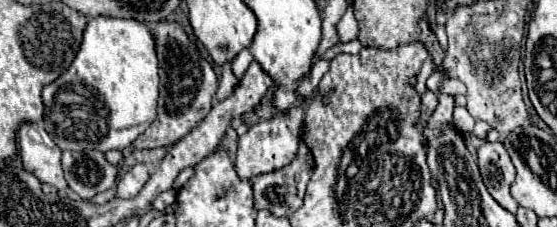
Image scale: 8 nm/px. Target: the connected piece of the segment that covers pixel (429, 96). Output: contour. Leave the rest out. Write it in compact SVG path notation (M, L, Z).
M428 90L424 96L422 96L422 104L424 104L424 110L422 110L422 118L426 120L432 112L434 112L434 108L438 106L438 98Z

